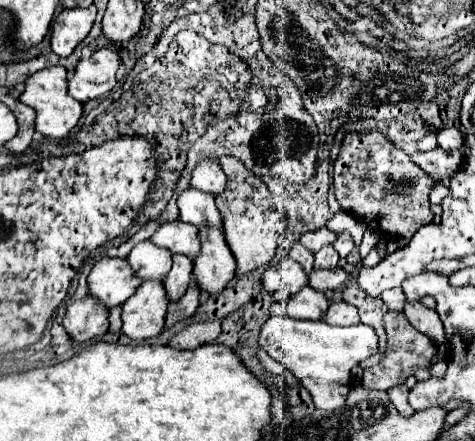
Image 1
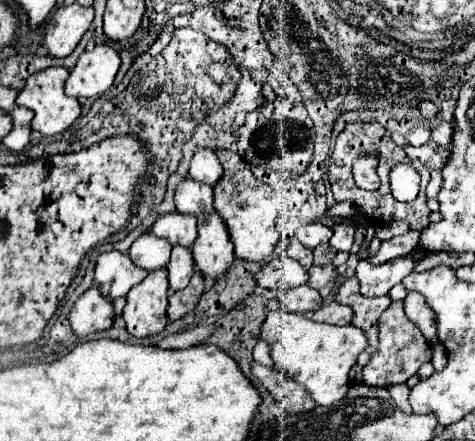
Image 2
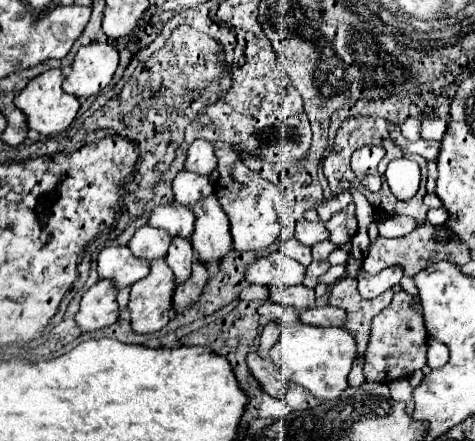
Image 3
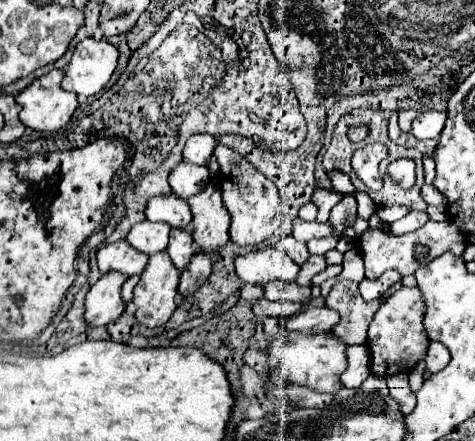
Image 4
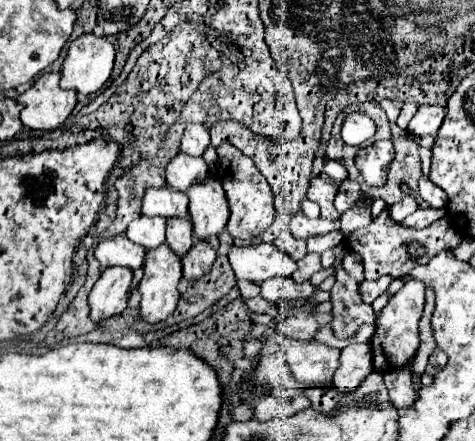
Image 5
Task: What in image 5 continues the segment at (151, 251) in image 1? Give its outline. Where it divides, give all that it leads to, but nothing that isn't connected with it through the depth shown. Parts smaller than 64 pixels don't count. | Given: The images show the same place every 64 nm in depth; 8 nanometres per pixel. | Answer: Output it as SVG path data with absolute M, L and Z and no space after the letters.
M140 216L136 220L132 220L132 224L126 230L126 236L144 246L146 250L158 248L162 242L166 242L166 220L162 216Z

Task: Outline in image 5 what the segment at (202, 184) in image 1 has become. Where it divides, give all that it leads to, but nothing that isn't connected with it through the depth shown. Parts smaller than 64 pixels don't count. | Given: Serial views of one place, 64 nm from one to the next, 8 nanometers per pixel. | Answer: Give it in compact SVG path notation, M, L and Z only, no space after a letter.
M188 124L180 142L180 150L190 156L202 156L206 146L210 146L208 130L202 124Z

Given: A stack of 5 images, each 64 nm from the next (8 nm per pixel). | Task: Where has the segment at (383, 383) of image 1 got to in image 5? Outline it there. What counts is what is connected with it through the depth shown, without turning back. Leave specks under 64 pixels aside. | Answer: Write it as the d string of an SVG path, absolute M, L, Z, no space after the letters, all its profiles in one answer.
M404 280L404 286L390 298L388 306L376 318L376 332L372 336L372 350L374 350L374 366L378 372L386 374L390 370L398 370L406 366L418 352L420 338L418 338L418 320L424 310L424 284L420 280Z

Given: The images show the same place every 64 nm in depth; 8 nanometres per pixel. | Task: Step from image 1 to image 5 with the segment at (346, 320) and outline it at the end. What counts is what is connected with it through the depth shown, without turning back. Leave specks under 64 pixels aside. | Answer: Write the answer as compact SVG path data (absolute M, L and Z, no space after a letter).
M300 310L294 316L276 322L276 332L292 340L312 340L314 332L320 326L330 324L330 320L332 314L310 314L308 310Z

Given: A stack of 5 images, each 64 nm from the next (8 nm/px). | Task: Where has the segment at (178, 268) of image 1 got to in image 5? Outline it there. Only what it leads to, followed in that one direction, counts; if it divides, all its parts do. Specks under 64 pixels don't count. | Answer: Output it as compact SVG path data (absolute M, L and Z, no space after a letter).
M188 216L168 220L168 224L166 224L166 242L170 244L170 248L178 256L184 256L184 252L188 252L188 248L194 242L194 238L192 238L192 220L188 220Z

